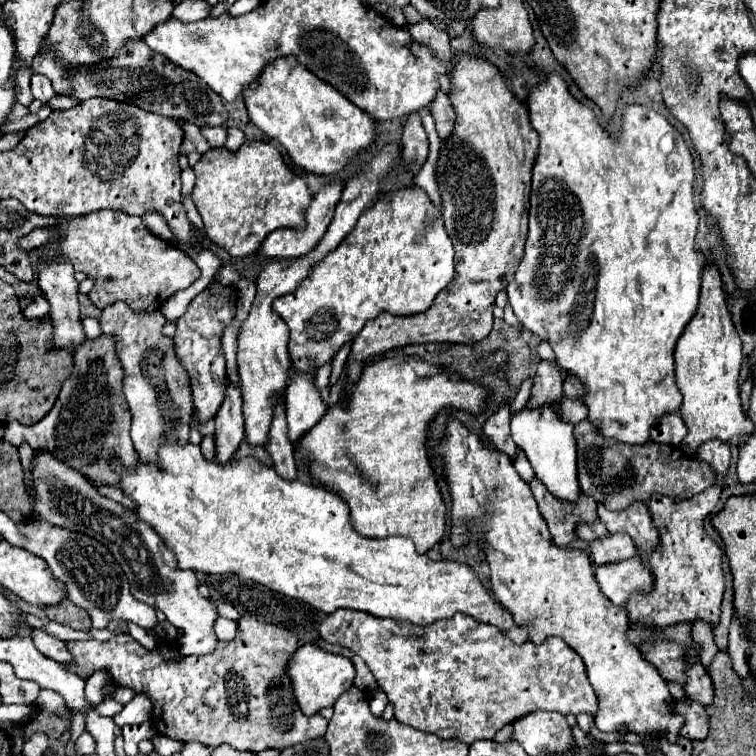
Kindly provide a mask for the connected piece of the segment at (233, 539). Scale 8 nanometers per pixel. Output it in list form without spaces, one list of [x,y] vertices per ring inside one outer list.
[[[164,444],[158,452],[162,470],[156,464],[138,464],[134,470],[126,470],[118,462],[112,462],[112,466],[114,472],[120,474],[122,492],[138,504],[138,516],[174,550],[180,568],[192,568],[204,574],[236,574],[284,596],[304,600],[326,614],[338,608],[350,608],[378,618],[400,618],[416,626],[428,626],[440,618],[452,618],[456,612],[462,612],[482,624],[496,626],[508,634],[514,644],[526,642],[526,628],[514,624],[512,614],[486,592],[466,564],[430,560],[426,554],[418,554],[414,542],[406,536],[366,538],[358,534],[350,522],[350,508],[338,494],[302,480],[286,482],[274,468],[256,462],[252,456],[220,466],[206,462],[200,446],[192,444],[184,448]]]

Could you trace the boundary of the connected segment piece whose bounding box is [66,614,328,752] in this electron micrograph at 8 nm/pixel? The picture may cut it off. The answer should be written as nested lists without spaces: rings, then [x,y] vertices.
[[[244,614],[238,622],[238,634],[232,642],[220,642],[214,654],[198,656],[198,658],[182,658],[180,662],[166,662],[160,650],[146,650],[132,636],[116,636],[108,642],[88,640],[88,642],[66,642],[70,652],[74,654],[74,666],[66,666],[66,670],[74,670],[80,678],[88,680],[96,670],[104,670],[114,678],[118,686],[128,686],[134,692],[144,692],[152,700],[152,724],[154,728],[174,740],[180,742],[202,742],[208,746],[230,744],[232,748],[246,752],[262,752],[262,750],[284,750],[296,746],[300,742],[308,742],[314,738],[324,738],[328,722],[316,716],[302,716],[294,696],[288,676],[284,674],[288,658],[298,648],[298,638],[290,634],[282,626],[266,624],[256,620],[254,616]]]

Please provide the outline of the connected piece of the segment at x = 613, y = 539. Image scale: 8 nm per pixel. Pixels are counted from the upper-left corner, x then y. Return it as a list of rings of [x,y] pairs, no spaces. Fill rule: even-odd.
[[[616,532],[610,538],[602,538],[602,542],[592,542],[590,546],[590,558],[594,566],[604,566],[604,564],[614,564],[620,560],[628,560],[636,556],[634,542],[628,534]]]

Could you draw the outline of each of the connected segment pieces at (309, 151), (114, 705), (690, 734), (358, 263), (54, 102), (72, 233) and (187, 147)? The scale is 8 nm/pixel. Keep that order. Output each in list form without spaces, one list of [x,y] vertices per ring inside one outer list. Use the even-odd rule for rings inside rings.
[[[282,58],[282,62],[274,62],[266,74],[262,74],[262,82],[258,82],[256,88],[246,90],[246,108],[250,114],[250,120],[270,138],[278,140],[290,154],[292,162],[310,172],[310,174],[336,174],[344,170],[362,150],[370,148],[376,140],[376,122],[358,106],[354,106],[350,100],[346,100],[342,94],[338,94],[332,86],[326,86],[320,78],[314,78],[310,70],[304,66],[298,66],[296,58]]]
[[[107,698],[103,703],[95,707],[96,712],[102,716],[113,717],[123,709],[123,705],[116,702],[113,698]]]
[[[694,700],[676,702],[674,710],[686,718],[686,726],[682,728],[682,736],[688,740],[706,740],[708,736],[708,714],[702,704]]]
[[[418,186],[404,188],[392,194],[392,200],[384,198],[372,208],[368,208],[354,230],[342,240],[342,244],[332,250],[322,262],[318,262],[310,274],[300,282],[300,286],[282,298],[276,298],[272,308],[290,328],[290,354],[292,366],[298,372],[308,372],[310,368],[320,368],[334,360],[336,352],[356,338],[364,324],[376,318],[380,312],[390,312],[394,316],[410,316],[414,312],[424,312],[436,294],[454,276],[454,248],[442,222],[442,214],[426,192]]]
[[[55,95],[51,101],[49,101],[49,104],[51,104],[51,108],[53,110],[57,109],[70,109],[76,105],[79,105],[81,102],[79,100],[76,100],[71,97],[65,97],[65,96],[59,96]]]
[[[98,210],[70,218],[60,238],[60,254],[70,260],[74,270],[94,280],[88,298],[100,310],[114,302],[126,302],[136,314],[146,314],[200,278],[200,268],[182,250],[154,236],[138,216],[122,210]]]
[[[178,120],[180,128],[184,130],[184,140],[182,140],[182,154],[190,154],[190,152],[200,152],[204,154],[210,146],[206,142],[206,138],[200,134],[200,128],[186,122],[186,120]]]

